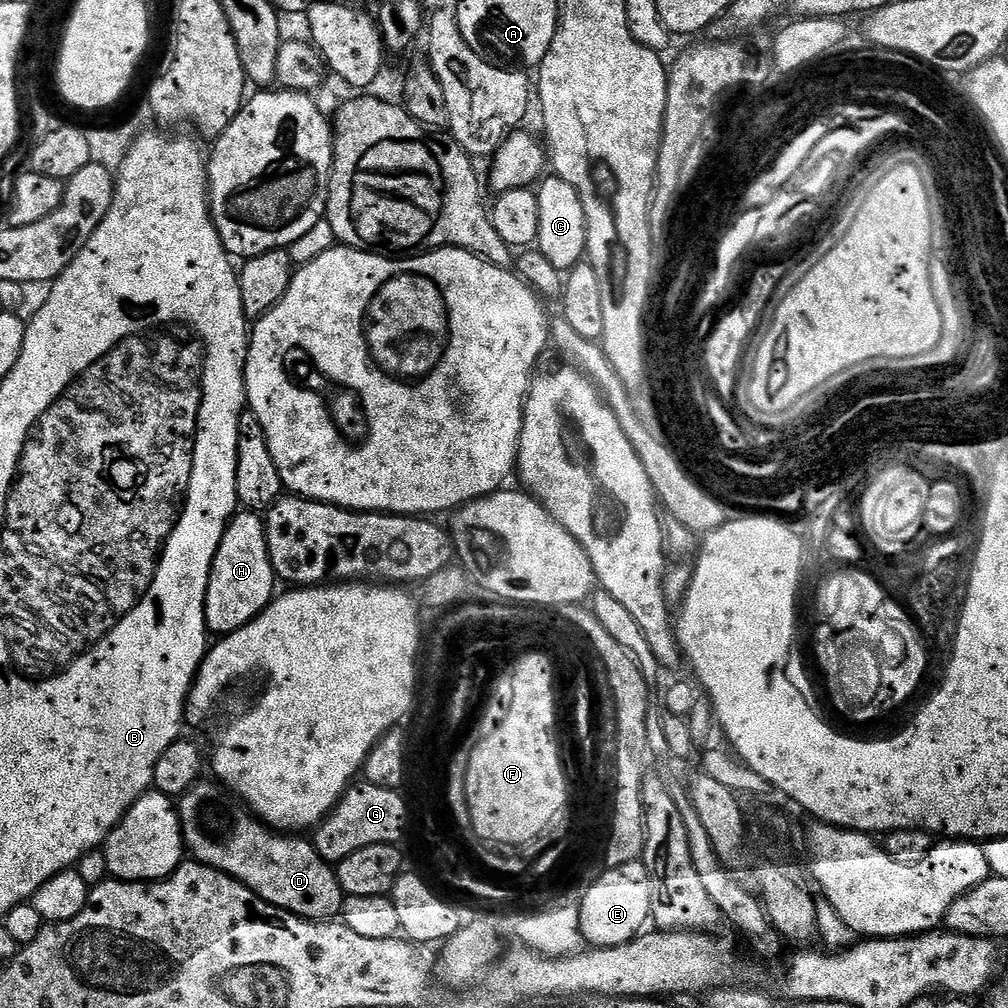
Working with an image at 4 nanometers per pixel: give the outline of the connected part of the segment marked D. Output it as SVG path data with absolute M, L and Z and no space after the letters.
M204 783L193 784L191 790L185 792L178 800L184 847L195 863L220 869L227 876L232 876L250 890L254 890L254 894L258 894L266 902L292 912L295 916L301 916L304 920L331 921L341 915L345 894L340 888L335 867L316 853L315 843L311 839L299 840L301 838L299 835L285 834L269 828L263 820L253 815L235 795L229 794L219 783Z

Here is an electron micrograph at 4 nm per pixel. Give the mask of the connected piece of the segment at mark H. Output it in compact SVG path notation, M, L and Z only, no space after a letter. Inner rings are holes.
M240 510L228 522L228 529L224 532L222 542L214 554L214 562L208 579L208 589L206 590L204 613L206 614L209 633L227 634L246 626L258 614L262 614L277 595L276 584L278 585L278 577L270 562L270 550L266 542L264 521L265 517L261 513Z

